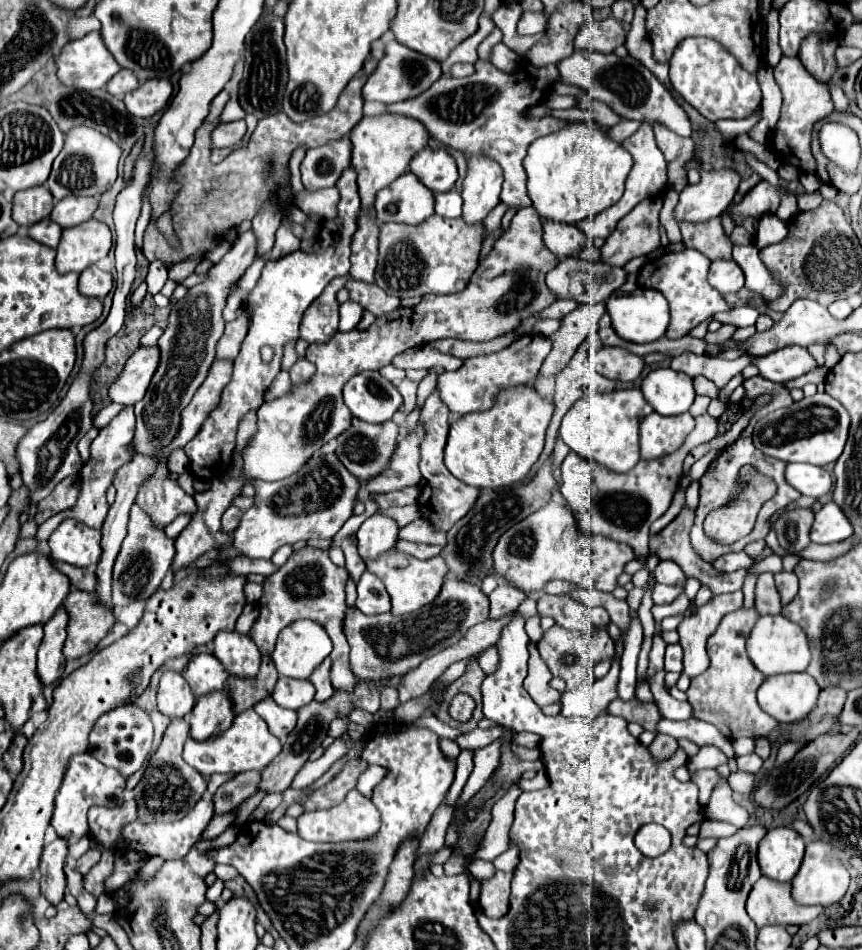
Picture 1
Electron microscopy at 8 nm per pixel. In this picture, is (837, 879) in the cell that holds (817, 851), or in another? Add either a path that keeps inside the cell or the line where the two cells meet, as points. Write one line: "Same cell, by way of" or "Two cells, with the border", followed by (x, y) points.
Same cell, by way of (824, 870)

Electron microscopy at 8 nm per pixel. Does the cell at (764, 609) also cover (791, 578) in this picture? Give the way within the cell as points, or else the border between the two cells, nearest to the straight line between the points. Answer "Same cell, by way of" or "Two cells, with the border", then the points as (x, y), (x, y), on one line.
Two cells, with the border (775, 574), (775, 587), (776, 590), (780, 593), (781, 601), (784, 606)

